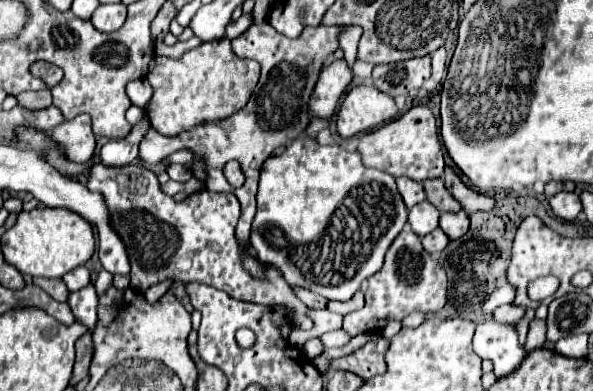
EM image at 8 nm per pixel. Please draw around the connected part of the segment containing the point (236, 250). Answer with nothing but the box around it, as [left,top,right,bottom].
[88,163,306,315]

